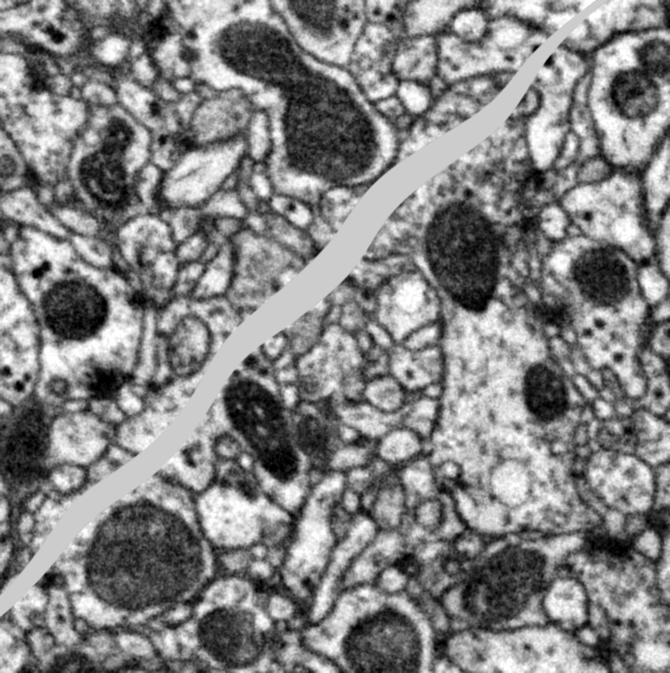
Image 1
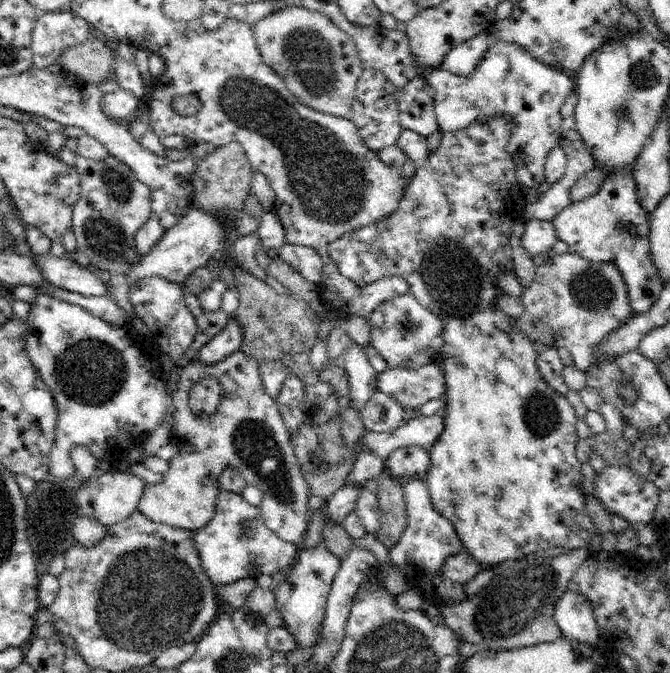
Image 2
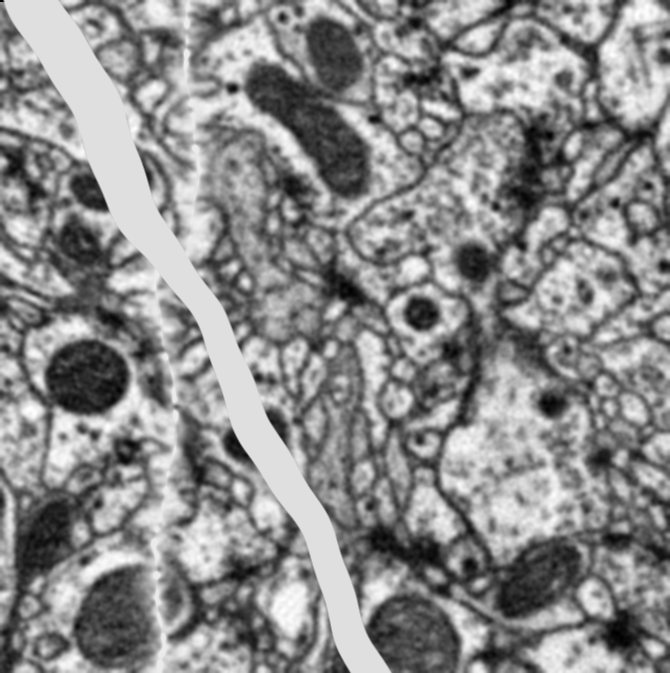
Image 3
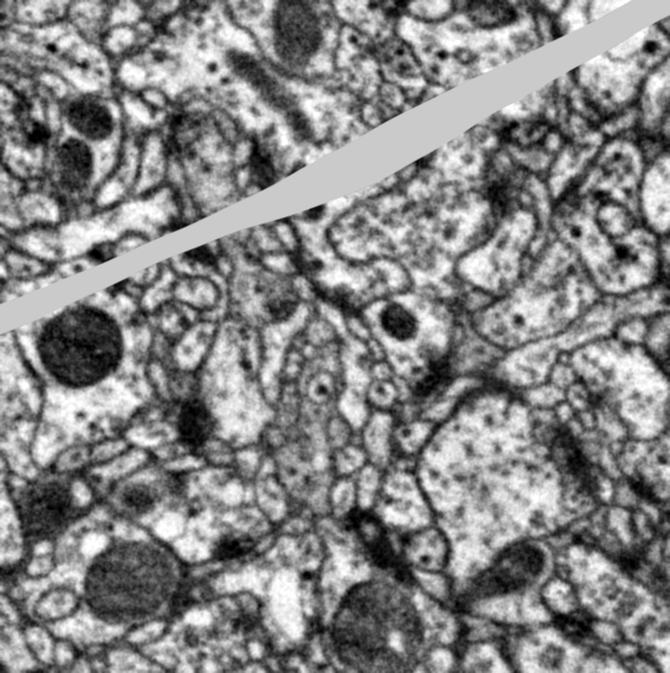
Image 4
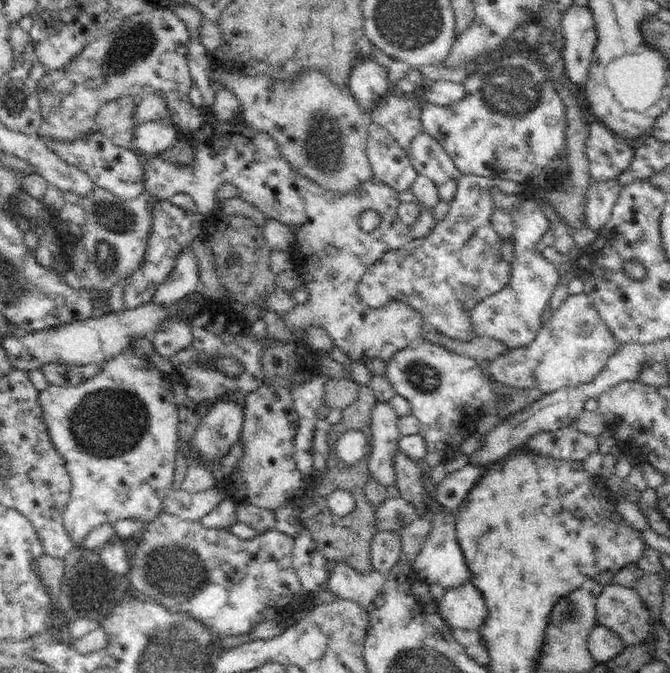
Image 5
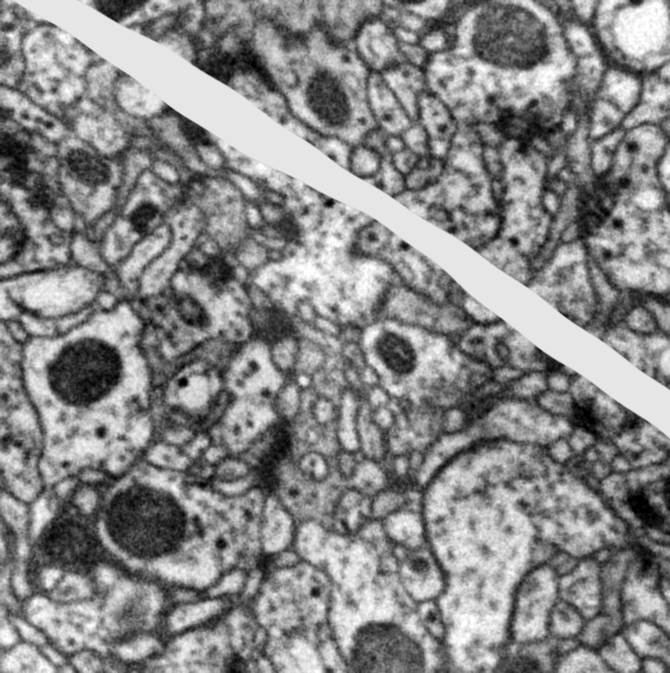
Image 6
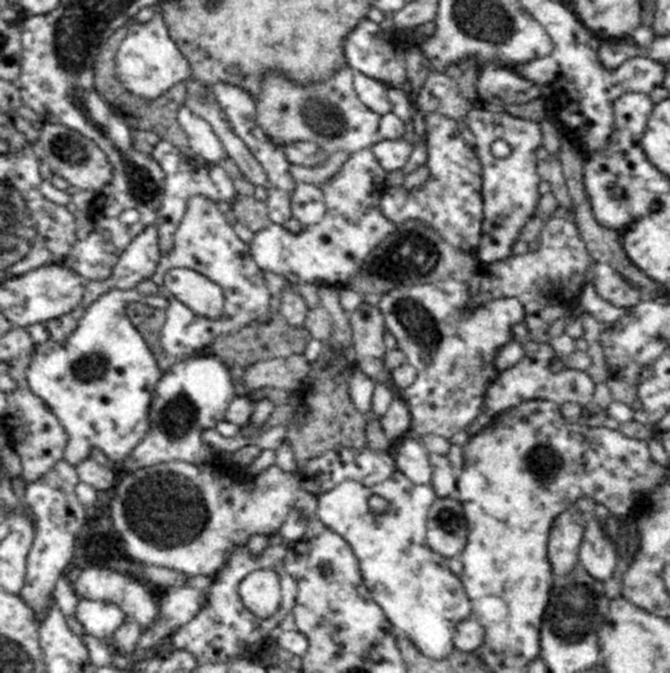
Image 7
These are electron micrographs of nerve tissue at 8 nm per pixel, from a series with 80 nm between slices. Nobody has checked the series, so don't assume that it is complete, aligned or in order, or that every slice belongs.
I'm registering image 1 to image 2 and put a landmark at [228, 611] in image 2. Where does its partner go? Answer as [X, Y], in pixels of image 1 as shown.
[221, 576]

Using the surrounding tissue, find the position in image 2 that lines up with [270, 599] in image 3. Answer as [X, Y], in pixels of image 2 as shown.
[282, 600]

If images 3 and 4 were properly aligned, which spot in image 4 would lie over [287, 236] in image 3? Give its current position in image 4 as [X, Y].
[264, 231]

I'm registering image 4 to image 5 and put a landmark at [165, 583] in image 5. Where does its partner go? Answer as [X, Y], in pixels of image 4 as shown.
[127, 510]

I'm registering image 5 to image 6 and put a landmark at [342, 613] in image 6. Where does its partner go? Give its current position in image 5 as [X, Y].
[379, 645]

